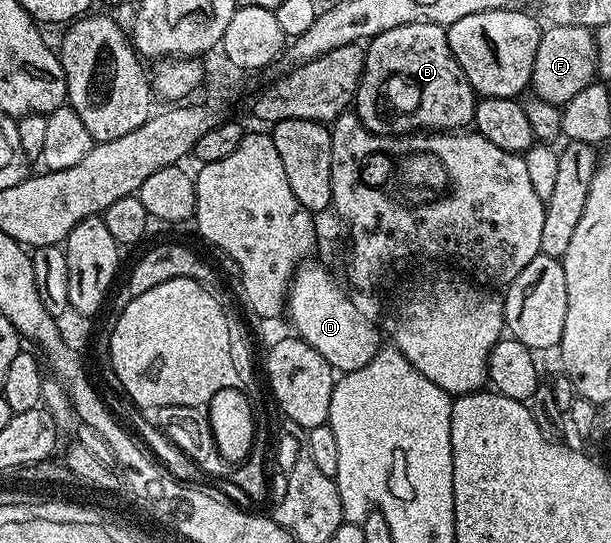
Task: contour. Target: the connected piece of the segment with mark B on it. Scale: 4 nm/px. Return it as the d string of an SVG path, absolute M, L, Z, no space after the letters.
M407 23L368 42L355 112L372 133L461 131L473 125L478 98L449 46L444 25Z

